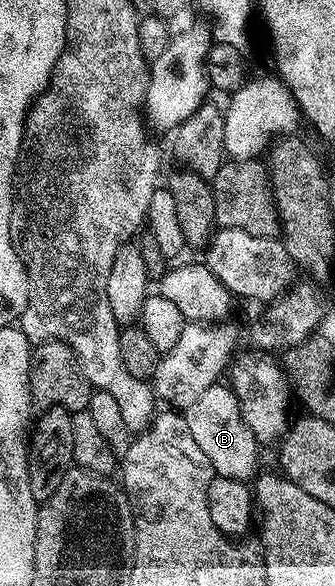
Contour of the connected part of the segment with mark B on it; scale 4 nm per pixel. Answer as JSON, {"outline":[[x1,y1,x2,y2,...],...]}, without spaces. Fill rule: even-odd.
{"outline":[[217,383,206,387,206,391,202,391,202,395,198,395,198,399,194,399,194,403,190,403,188,408,183,410,183,414,186,427,190,427,190,435,194,435,194,443,198,443,206,459,210,459,215,476,243,482,257,476,258,442,250,427,244,422,236,394,227,384]]}

